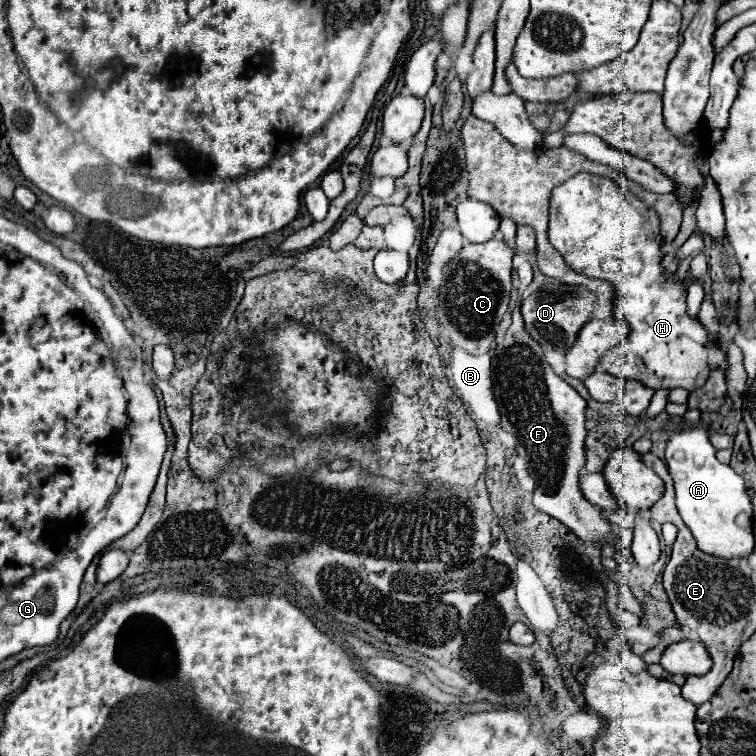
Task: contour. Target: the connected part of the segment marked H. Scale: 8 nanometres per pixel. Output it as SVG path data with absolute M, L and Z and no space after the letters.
M576 174L552 190L548 236L550 236L550 244L560 254L564 254L564 260L568 262L570 268L590 278L608 280L616 288L616 314L630 322L632 332L624 344L612 348L600 360L600 366L606 372L620 376L624 380L628 378L640 380L646 386L652 386L654 390L662 386L670 386L670 388L684 386L692 392L708 380L708 374L714 366L720 366L722 370L728 366L726 354L720 350L720 346L692 340L696 336L694 336L694 328L690 332L690 324L688 324L690 318L686 314L686 290L684 284L676 282L674 276L666 278L662 274L660 226L654 210L648 204L640 202L628 190L622 190L610 178L594 176L594 174Z

